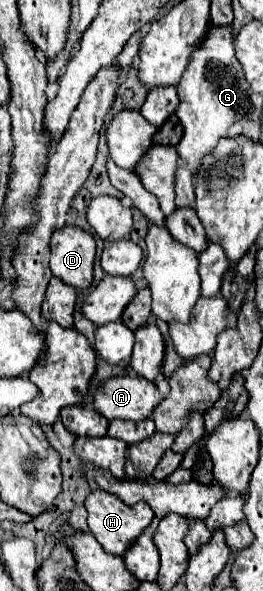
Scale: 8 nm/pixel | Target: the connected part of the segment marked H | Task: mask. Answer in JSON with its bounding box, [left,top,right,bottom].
[85,489,155,555]

